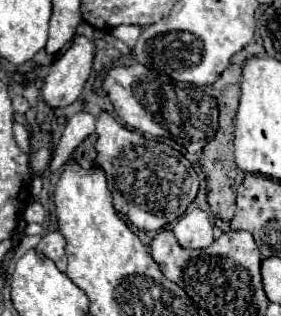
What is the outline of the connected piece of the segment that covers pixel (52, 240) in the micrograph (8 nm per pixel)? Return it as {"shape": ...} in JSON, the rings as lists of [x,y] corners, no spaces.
{"shape":[[[53,231],[53,233],[47,233],[39,245],[37,245],[37,251],[41,251],[45,257],[49,257],[59,271],[65,271],[67,269],[67,257],[65,257],[65,237],[59,233],[59,231]]]}

